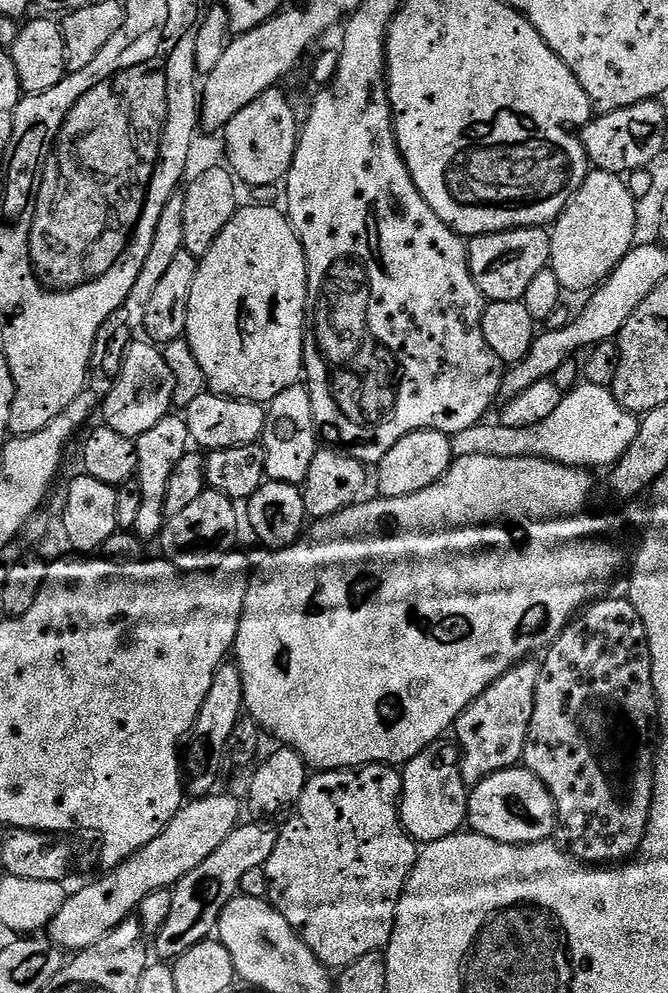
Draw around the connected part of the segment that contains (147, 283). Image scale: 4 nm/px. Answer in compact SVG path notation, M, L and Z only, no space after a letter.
M178 190L162 206L162 218L158 218L158 226L154 226L154 242L150 242L150 254L146 254L146 262L142 262L142 270L138 270L138 279L126 294L126 302L98 330L94 338L94 350L92 351L92 368L104 368L105 385L110 386L118 378L122 370L122 362L126 356L126 350L132 345L134 337L143 329L146 318L146 306L154 295L154 289L158 287L159 280L165 276L166 270L172 263L172 259L184 251L182 234L184 233L184 207L186 198L183 191Z

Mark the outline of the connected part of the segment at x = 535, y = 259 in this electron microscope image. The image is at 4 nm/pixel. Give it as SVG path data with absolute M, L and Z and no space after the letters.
M543 227L511 228L509 232L492 232L488 236L473 236L467 241L470 274L485 301L523 301L530 281L552 259L552 237Z

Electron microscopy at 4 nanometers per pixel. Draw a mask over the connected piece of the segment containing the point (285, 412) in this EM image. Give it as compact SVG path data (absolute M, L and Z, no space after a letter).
M298 382L282 390L282 394L268 401L264 413L262 447L266 454L264 475L267 479L303 485L310 474L310 462L314 462L314 454L318 447L318 425L314 418L314 406L303 383Z

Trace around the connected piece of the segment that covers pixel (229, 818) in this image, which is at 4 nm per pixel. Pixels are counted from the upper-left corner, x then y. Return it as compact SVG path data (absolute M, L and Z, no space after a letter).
M220 795L202 796L185 803L154 842L142 846L129 860L104 874L108 876L78 889L73 896L71 893L62 910L49 922L47 939L72 954L94 946L94 942L129 919L150 894L163 888L171 889L184 875L201 865L242 820L239 802L232 796Z

